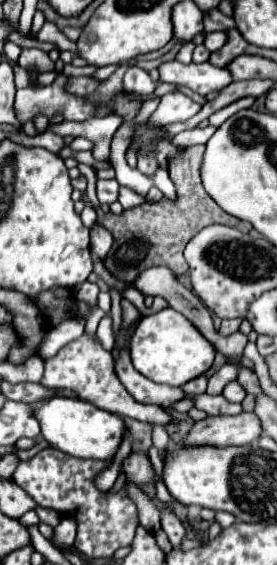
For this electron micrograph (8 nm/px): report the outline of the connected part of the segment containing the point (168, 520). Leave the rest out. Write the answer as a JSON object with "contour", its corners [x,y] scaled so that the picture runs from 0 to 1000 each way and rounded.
{"contour":[[[588,901],[588,908],[581,908],[581,929],[588,929],[588,940],[603,943],[617,965],[646,968],[653,958],[661,958],[661,950],[668,950],[661,926],[610,901]]]}

